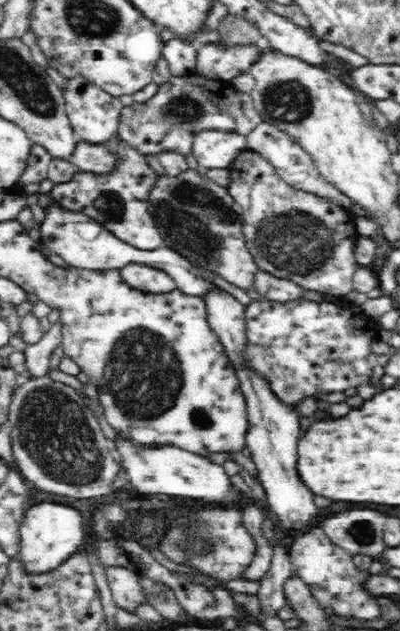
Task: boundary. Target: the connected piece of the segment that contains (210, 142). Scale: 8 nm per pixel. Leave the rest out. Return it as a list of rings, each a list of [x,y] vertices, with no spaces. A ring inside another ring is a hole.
[[[209,128],[208,130],[198,131],[194,135],[192,154],[199,162],[201,170],[209,169],[209,167],[228,169],[235,156],[245,149],[248,149],[247,137],[235,128],[230,130],[229,128]]]

